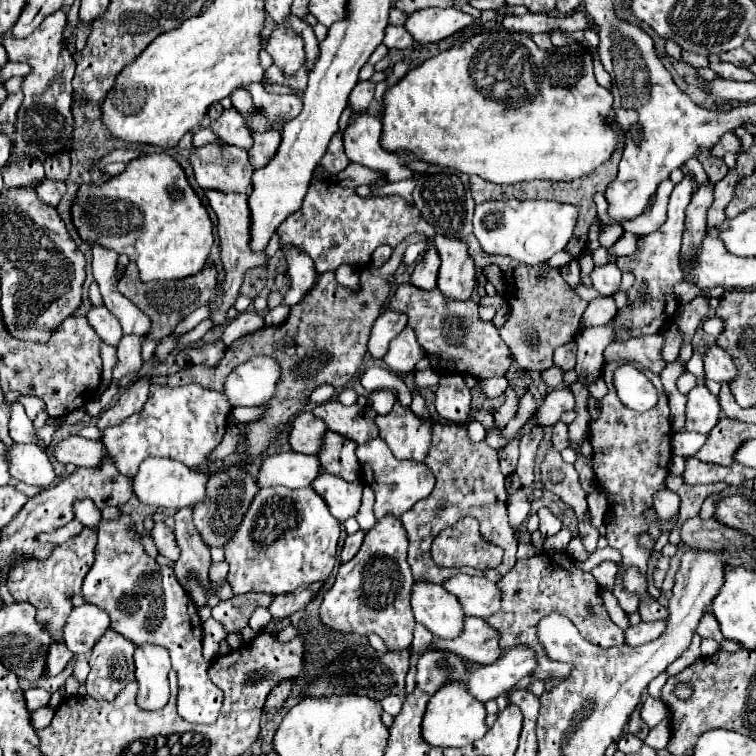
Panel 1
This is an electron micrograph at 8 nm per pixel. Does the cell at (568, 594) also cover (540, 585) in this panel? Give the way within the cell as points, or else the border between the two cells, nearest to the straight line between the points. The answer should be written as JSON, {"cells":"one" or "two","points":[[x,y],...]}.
{"cells":"one","points":[[554,584]]}

